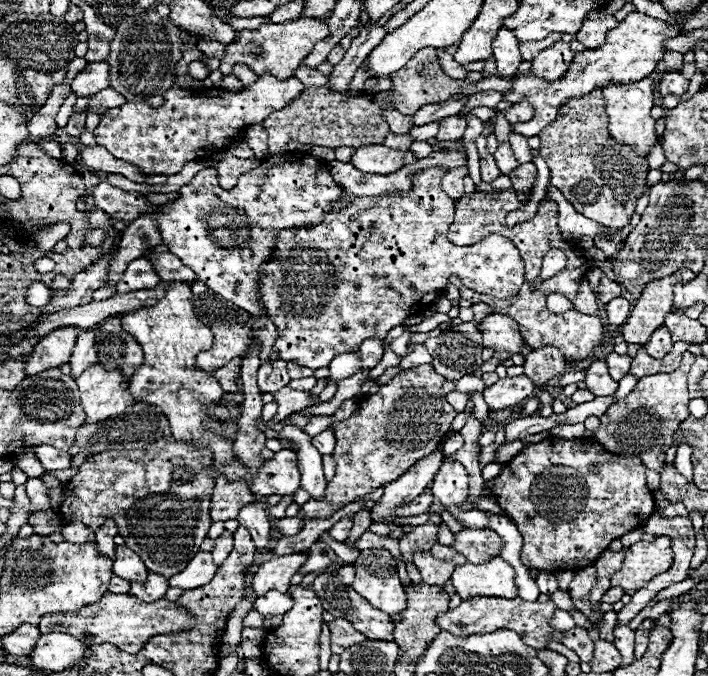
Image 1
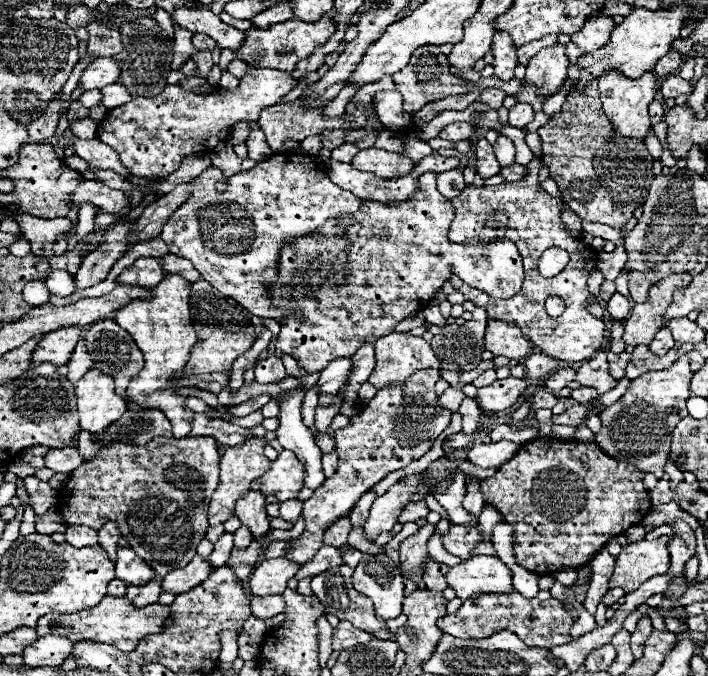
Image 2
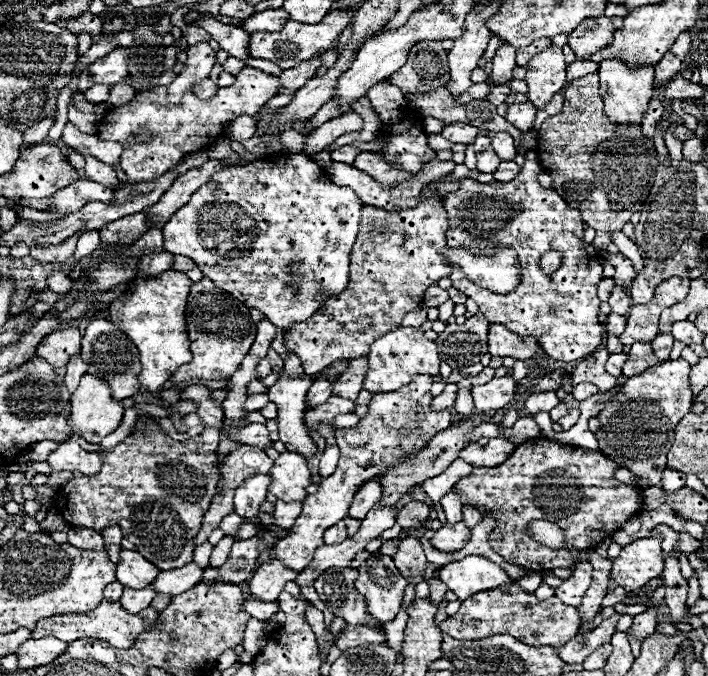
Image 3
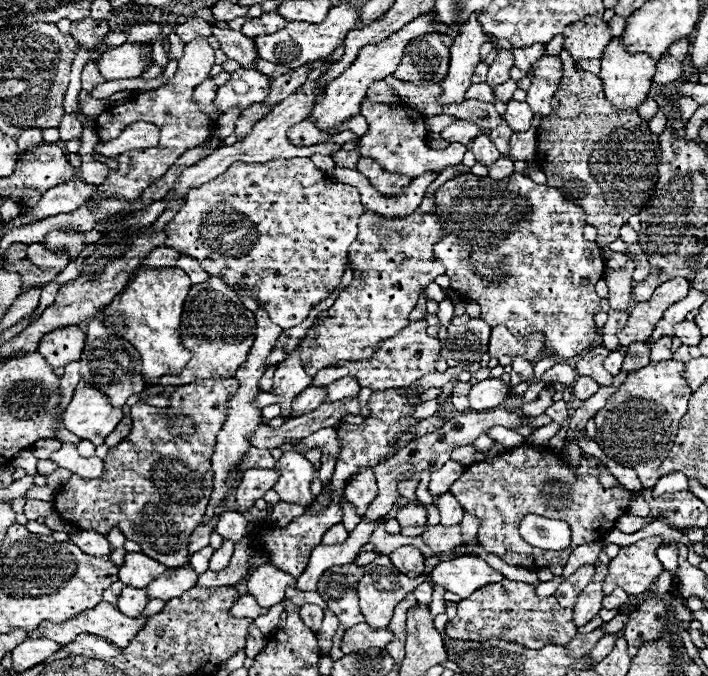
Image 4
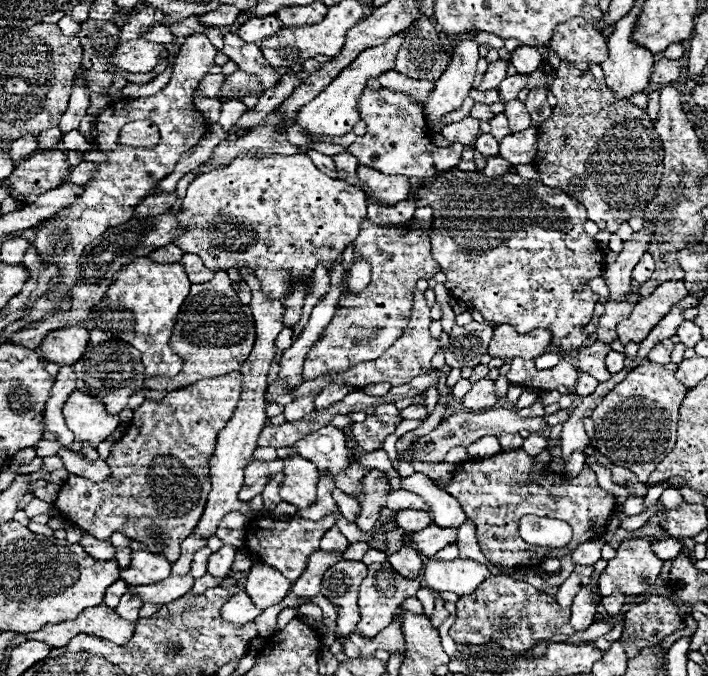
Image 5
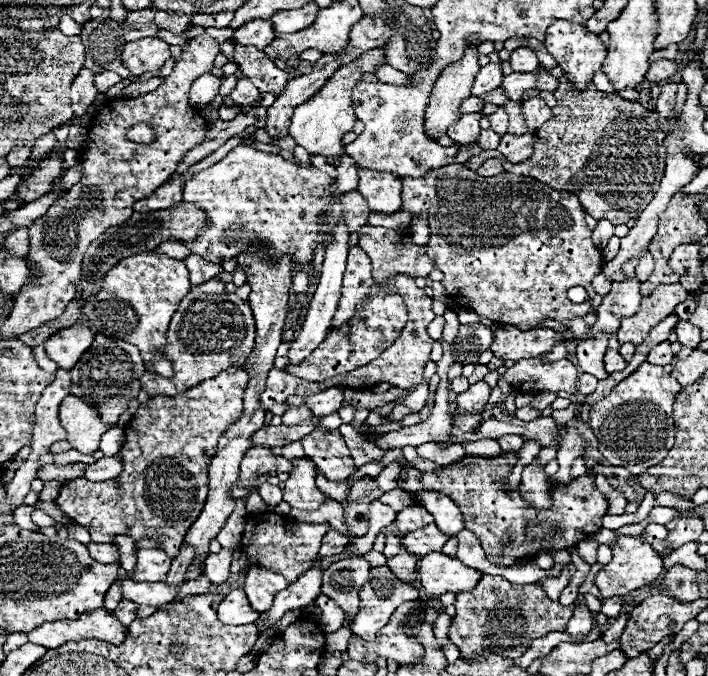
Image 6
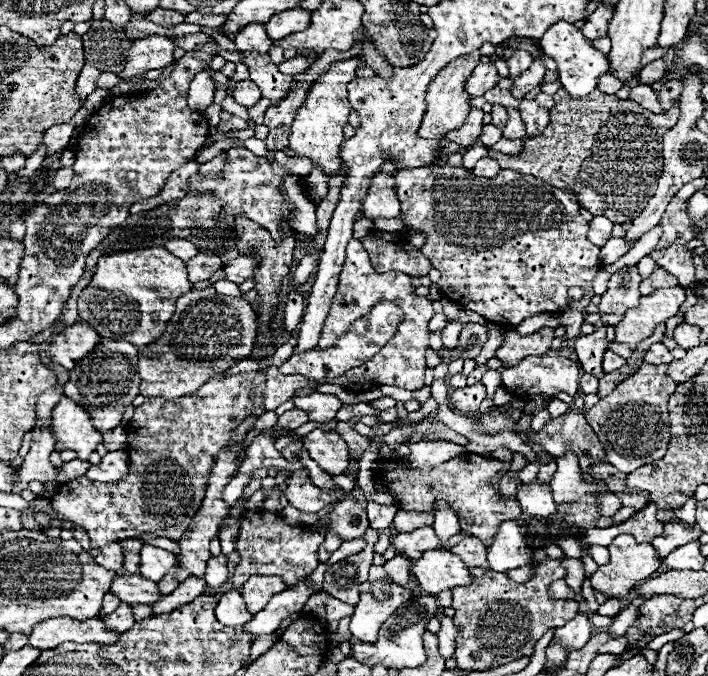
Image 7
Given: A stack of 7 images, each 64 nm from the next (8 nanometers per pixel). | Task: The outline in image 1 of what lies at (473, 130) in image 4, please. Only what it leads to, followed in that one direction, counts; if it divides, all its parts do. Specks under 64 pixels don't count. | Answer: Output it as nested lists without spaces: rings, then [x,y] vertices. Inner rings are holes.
[[[448,116],[440,122],[438,140],[460,140],[466,130],[466,120],[462,116]]]

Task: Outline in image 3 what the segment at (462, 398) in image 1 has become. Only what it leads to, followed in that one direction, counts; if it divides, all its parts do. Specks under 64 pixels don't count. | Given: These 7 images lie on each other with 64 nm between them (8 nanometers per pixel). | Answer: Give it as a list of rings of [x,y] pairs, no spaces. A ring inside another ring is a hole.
[[[446,384],[444,392],[432,400],[432,408],[436,408],[436,410],[452,410],[454,404],[456,404],[456,396],[458,396],[458,386],[456,384]]]

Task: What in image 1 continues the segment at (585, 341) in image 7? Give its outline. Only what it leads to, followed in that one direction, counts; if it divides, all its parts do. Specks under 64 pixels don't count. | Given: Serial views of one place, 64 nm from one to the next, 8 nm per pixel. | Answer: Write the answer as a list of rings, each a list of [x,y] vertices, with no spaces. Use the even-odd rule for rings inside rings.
[[[596,360],[588,370],[586,370],[586,386],[594,396],[612,396],[618,388],[618,382],[614,382],[608,374],[608,366],[604,360]]]

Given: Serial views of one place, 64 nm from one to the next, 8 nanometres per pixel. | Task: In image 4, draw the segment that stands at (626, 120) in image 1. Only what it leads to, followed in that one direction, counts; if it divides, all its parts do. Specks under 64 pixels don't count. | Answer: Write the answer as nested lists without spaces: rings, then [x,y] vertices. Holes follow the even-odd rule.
[[[614,38],[608,44],[608,48],[602,56],[600,78],[602,78],[602,84],[604,84],[604,96],[608,96],[608,102],[612,102],[616,112],[638,110],[638,106],[650,94],[652,76],[654,76],[654,62],[652,62],[650,56],[646,56],[646,54],[628,54],[618,38]]]

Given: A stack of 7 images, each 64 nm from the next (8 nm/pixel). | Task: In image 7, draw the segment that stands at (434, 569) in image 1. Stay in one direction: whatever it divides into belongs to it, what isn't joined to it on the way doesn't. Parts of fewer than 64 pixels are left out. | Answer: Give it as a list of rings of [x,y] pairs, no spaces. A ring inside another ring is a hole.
[[[444,616],[440,620],[440,632],[438,632],[438,648],[440,648],[440,654],[444,658],[450,658],[450,654],[454,652],[456,644],[454,644],[454,636],[456,636],[456,628],[452,624],[452,618]]]

